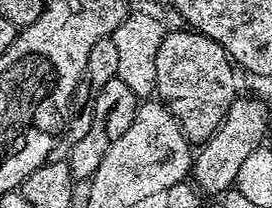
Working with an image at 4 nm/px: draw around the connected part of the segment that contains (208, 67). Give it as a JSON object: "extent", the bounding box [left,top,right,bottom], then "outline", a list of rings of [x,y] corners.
{"extent":[156,30,236,145],"outline":[[[167,30],[160,41],[160,49],[156,52],[156,95],[178,118],[191,144],[201,145],[216,133],[236,98],[236,67],[219,43],[196,30],[181,30]]]}

